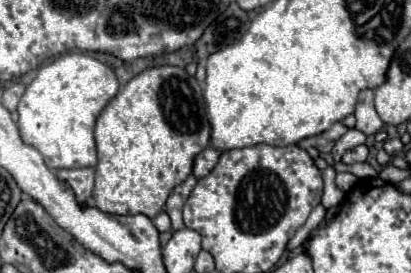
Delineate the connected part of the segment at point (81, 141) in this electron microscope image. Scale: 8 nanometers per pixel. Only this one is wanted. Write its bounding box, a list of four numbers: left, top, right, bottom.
[19,53,119,171]

